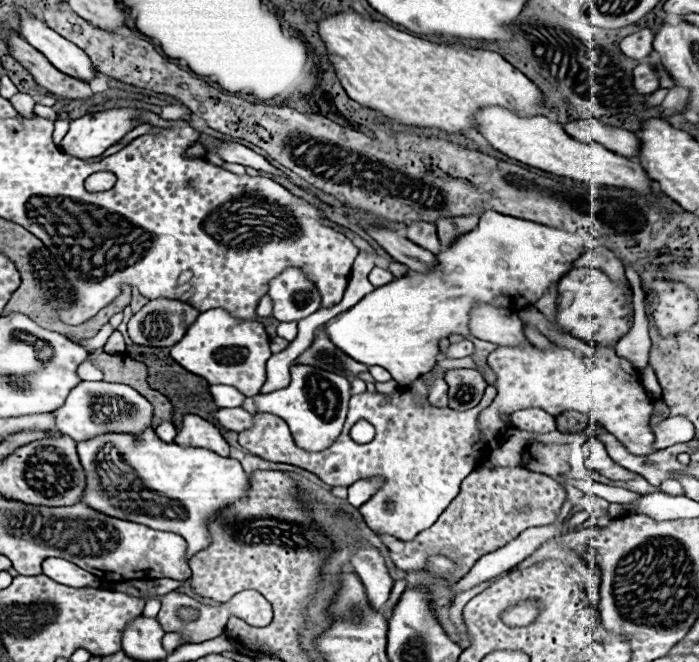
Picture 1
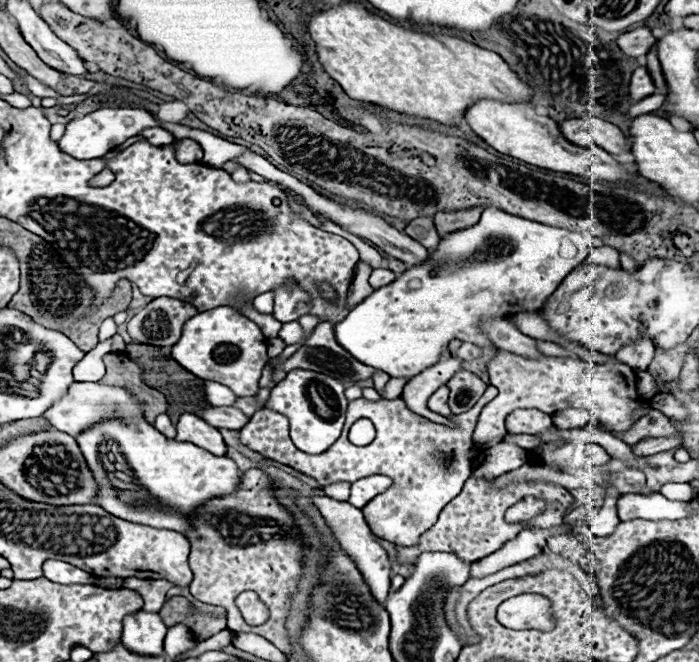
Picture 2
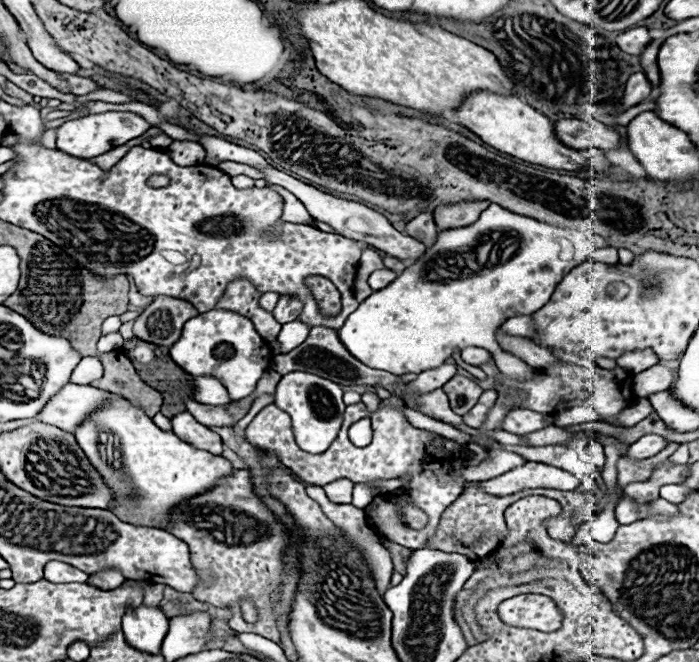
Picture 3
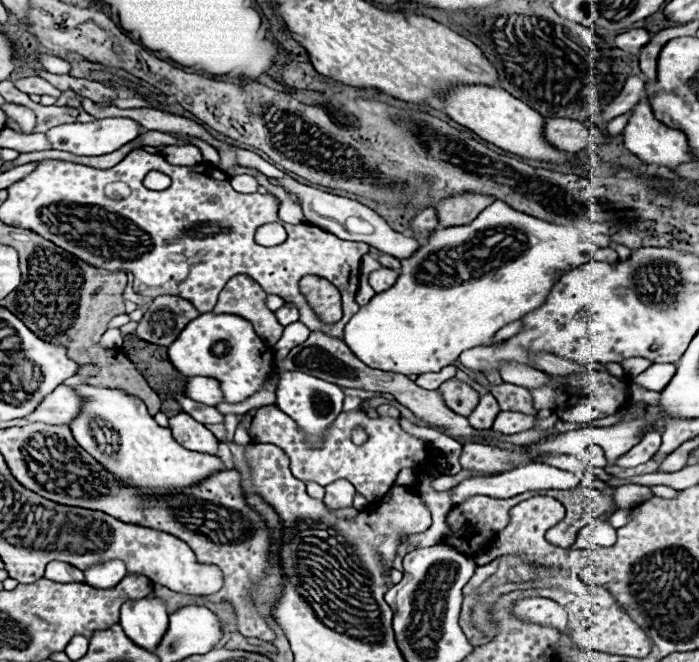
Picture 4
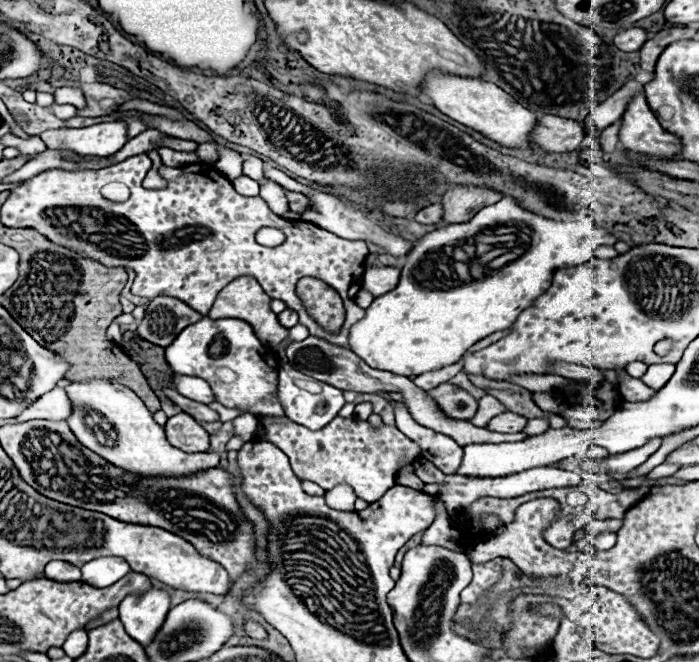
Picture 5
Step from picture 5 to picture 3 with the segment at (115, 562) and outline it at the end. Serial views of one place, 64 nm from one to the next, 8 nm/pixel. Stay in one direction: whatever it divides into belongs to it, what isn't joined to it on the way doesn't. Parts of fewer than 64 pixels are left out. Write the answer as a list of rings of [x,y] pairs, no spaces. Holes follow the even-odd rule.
[[[110,568],[110,570],[102,570],[100,574],[92,574],[88,582],[92,586],[102,590],[111,590],[117,588],[124,582],[124,576],[118,570]]]

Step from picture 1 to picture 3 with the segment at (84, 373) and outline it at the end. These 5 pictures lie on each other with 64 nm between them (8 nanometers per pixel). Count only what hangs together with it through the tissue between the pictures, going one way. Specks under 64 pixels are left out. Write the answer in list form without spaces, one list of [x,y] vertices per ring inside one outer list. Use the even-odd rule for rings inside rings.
[[[118,332],[108,334],[108,336],[102,336],[102,338],[98,340],[98,354],[100,354],[100,352],[116,350],[116,348],[120,348],[120,344],[122,344],[122,342],[124,342],[124,340],[122,340],[122,336],[120,336]],[[88,356],[76,366],[70,377],[70,383],[90,384],[103,376],[104,369],[98,356]]]

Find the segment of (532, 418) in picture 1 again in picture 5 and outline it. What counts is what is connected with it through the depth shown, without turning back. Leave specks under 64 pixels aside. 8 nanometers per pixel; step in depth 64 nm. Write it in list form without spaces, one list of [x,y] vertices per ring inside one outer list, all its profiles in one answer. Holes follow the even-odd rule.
[[[504,412],[504,414],[498,414],[494,416],[490,422],[488,422],[488,430],[494,430],[494,432],[502,432],[502,434],[512,434],[512,432],[522,432],[524,426],[526,426],[526,418],[520,416],[520,414],[514,414],[514,412]]]

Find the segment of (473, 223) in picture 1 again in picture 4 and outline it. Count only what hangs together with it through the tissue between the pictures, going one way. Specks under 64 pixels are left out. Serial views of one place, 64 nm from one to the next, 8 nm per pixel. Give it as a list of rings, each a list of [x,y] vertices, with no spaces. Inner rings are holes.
[[[460,194],[444,198],[436,204],[438,224],[442,228],[470,224],[478,216],[478,212],[482,212],[492,202],[494,202],[492,196],[478,196],[478,194]]]

